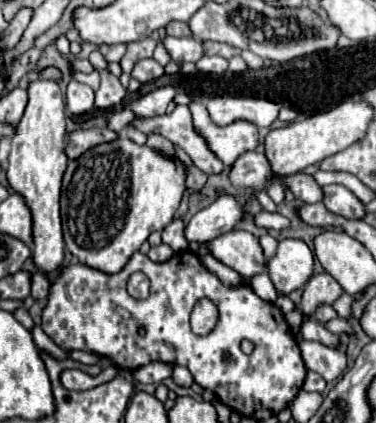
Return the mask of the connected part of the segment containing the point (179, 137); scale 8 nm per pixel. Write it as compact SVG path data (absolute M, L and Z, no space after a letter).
M176 105L170 117L168 115L142 117L142 119L136 117L130 125L146 135L160 133L162 137L170 139L174 145L182 147L190 155L190 159L198 169L202 169L208 175L216 175L224 171L222 161L218 161L218 157L208 149L206 141L194 131L188 105Z

